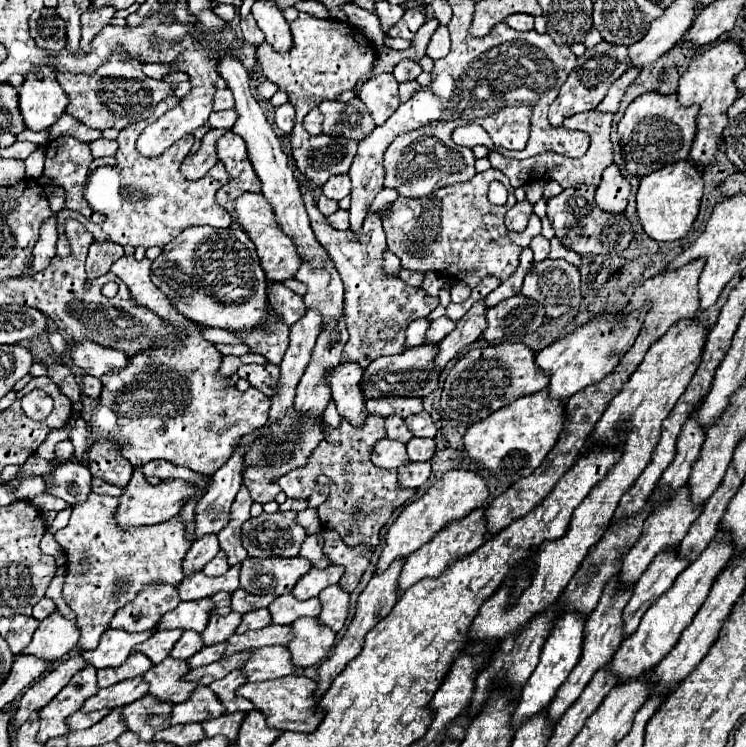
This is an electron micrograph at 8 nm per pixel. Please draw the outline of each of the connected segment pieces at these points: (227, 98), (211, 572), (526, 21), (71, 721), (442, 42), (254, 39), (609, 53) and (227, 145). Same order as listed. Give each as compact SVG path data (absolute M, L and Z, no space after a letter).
M229 89L217 91L213 99L213 111L223 111L223 109L233 109L233 93Z
M221 549L217 555L215 555L215 559L211 559L205 567L203 567L203 573L205 575L209 575L209 577L219 577L219 575L223 575L225 571L229 569L229 565L227 565L227 557L225 557L225 552Z
M517 13L517 15L507 17L505 23L507 23L509 27L513 27L515 31L531 31L531 29L533 29L533 17L531 17L531 15L521 15L521 13Z
M109 709L103 711L93 711L93 713L83 713L83 711L75 711L73 715L67 717L67 725L71 731L79 731L79 729L87 729L95 723L99 723L105 715L109 715Z
M439 27L433 35L431 35L431 41L427 45L427 51L425 55L431 57L433 61L445 57L449 53L449 31L447 27Z
M247 15L247 17L241 17L241 31L243 31L243 37L247 43L253 43L253 45L261 45L265 41L263 33L257 29L257 23L253 19L253 15Z
M601 41L599 45L587 49L581 57L577 57L577 65L575 65L573 73L567 77L567 81L559 89L559 97L553 101L553 105L549 109L549 123L557 127L575 113L595 109L603 101L609 85L613 81L617 81L629 67L631 67L631 63L627 61L627 47L623 47L623 45L611 45L607 41Z
M227 131L217 141L217 155L219 161L225 163L227 173L231 175L229 183L221 191L217 191L217 203L223 205L235 221L235 199L243 193L261 193L259 177L255 177L251 161L247 159L245 141L233 131Z

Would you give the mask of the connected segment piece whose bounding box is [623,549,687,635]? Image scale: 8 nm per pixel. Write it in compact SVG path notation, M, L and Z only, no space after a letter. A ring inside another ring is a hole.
M675 549L671 553L661 553L659 557L655 557L655 561L651 561L647 573L643 573L643 577L639 577L639 581L635 583L633 597L623 611L625 635L631 635L639 627L643 613L659 599L661 593L665 593L673 585L673 581L685 567L687 561L679 561L679 557L675 557Z

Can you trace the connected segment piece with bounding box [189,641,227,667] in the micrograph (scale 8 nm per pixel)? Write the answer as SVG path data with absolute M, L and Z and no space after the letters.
M227 641L225 643L219 643L219 645L209 645L209 647L203 647L199 653L195 653L191 659L189 659L189 665L191 667L201 667L201 665L209 665L213 661L219 661L223 657L223 649L227 649Z

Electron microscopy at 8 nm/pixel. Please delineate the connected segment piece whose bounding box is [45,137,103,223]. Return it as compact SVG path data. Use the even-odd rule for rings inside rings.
M57 137L53 141L47 143L47 157L45 157L45 175L51 177L59 187L65 189L67 193L67 203L65 207L67 209L73 209L73 211L79 211L83 213L89 221L93 223L101 223L103 221L103 215L101 213L95 213L85 197L83 197L83 189L87 185L87 175L89 175L89 165L93 161L93 155L91 155L91 149L87 143L75 139L75 137Z

